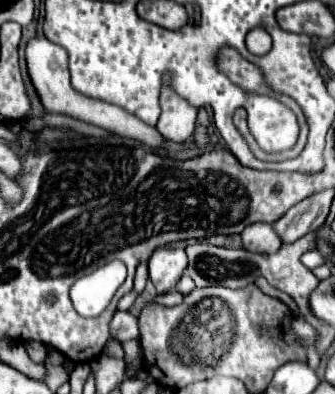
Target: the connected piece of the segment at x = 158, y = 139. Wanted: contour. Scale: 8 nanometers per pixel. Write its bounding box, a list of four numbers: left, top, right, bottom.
[25,37,165,149]

